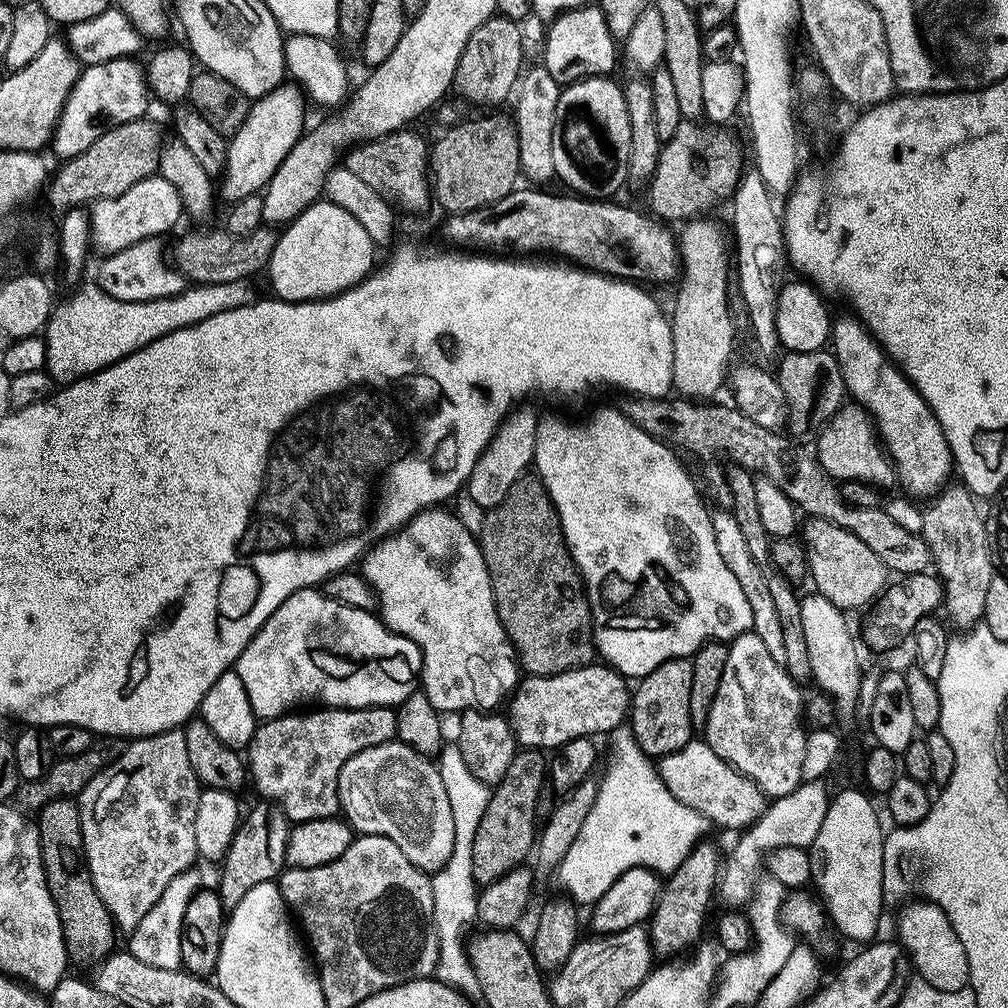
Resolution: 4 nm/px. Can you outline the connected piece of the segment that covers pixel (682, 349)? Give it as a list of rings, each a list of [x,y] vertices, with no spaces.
[[[695,218],[687,221],[683,225],[684,233],[681,231],[678,236],[680,245],[680,258],[682,261],[682,279],[679,281],[680,297],[676,300],[676,313],[671,313],[670,323],[672,326],[672,341],[674,342],[674,378],[672,379],[672,387],[683,399],[691,402],[708,402],[720,392],[720,387],[725,387],[726,375],[729,373],[728,362],[732,358],[732,312],[728,309],[728,248],[730,252],[730,244],[724,241],[724,236],[720,233],[720,228],[712,220],[704,220],[708,218]]]

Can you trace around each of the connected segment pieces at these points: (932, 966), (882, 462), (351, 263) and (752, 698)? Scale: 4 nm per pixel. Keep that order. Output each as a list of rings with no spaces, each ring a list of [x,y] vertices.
[[[912,902],[904,910],[900,916],[898,943],[904,949],[911,967],[912,964],[916,967],[916,972],[920,975],[917,977],[923,983],[934,986],[934,990],[942,990],[946,994],[969,991],[972,979],[966,946],[962,946],[962,938],[958,938],[950,918],[940,909],[940,905]]]
[[[855,402],[845,403],[831,424],[819,433],[818,459],[825,474],[837,482],[862,482],[877,490],[897,487],[896,464],[884,447],[872,415]]]
[[[317,202],[283,229],[273,252],[272,288],[289,304],[306,304],[338,296],[363,284],[377,267],[378,246],[362,230],[362,222],[337,204]]]
[[[755,631],[731,641],[726,674],[722,674],[722,687],[710,710],[706,741],[718,757],[755,782],[773,801],[786,799],[805,783],[803,763],[810,732],[805,723],[806,696],[800,692],[801,685],[793,682],[785,665],[774,662],[774,654],[766,650],[766,642]]]

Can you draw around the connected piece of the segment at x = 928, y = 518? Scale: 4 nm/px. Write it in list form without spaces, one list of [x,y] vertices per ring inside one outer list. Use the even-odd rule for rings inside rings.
[[[949,486],[929,504],[922,516],[922,537],[932,550],[935,571],[944,581],[947,619],[964,628],[960,630],[971,630],[985,619],[990,586],[998,576],[994,540],[988,537],[988,524],[976,505],[977,497],[967,488]]]

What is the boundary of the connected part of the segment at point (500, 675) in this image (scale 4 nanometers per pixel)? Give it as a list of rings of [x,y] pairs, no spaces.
[[[437,506],[429,511],[422,512],[415,516],[405,528],[400,529],[394,536],[389,536],[387,540],[381,540],[362,561],[362,575],[368,581],[376,592],[378,601],[378,615],[383,620],[384,625],[391,630],[397,632],[399,636],[404,636],[407,640],[413,640],[420,647],[420,653],[424,655],[424,670],[422,673],[422,690],[430,698],[430,702],[434,702],[434,706],[440,713],[448,714],[448,712],[456,712],[455,714],[463,714],[465,712],[490,712],[495,713],[500,703],[507,701],[509,697],[515,693],[516,689],[522,683],[522,669],[520,661],[516,655],[516,648],[510,642],[510,638],[506,634],[504,624],[498,618],[498,610],[496,609],[496,599],[494,598],[494,590],[490,582],[490,574],[488,567],[484,561],[484,551],[480,548],[480,541],[475,535],[468,532],[466,526],[462,524],[456,514],[444,512],[443,507]]]

